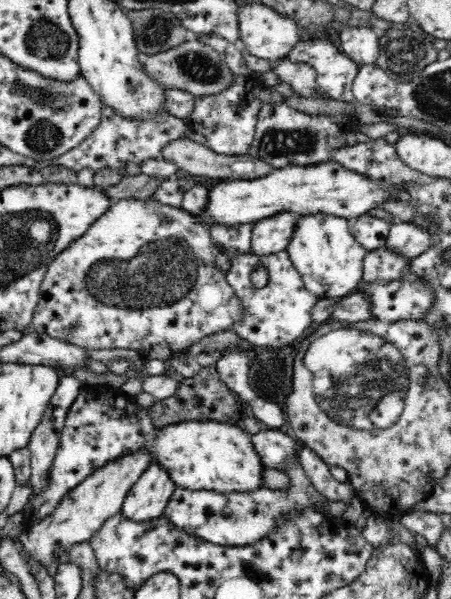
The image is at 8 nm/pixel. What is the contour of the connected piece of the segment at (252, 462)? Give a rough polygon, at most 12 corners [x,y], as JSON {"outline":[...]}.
{"outline":[[112,386],[71,403],[22,531],[102,465],[149,449],[178,488],[264,488],[231,422],[157,428]]}

